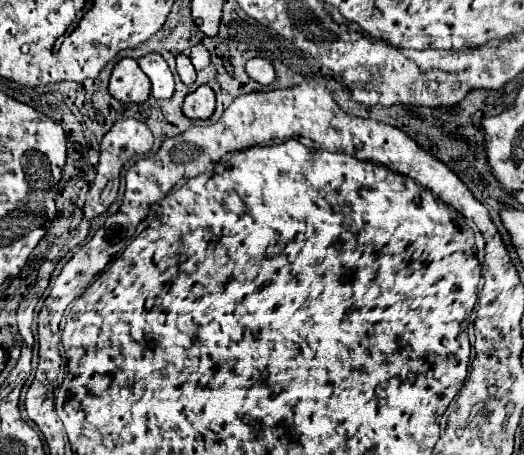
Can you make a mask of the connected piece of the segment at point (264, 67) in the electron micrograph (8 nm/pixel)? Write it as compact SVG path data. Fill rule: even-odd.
M260 57L250 59L246 63L246 71L248 71L248 77L260 85L270 85L274 81L274 67L266 59L260 59Z

